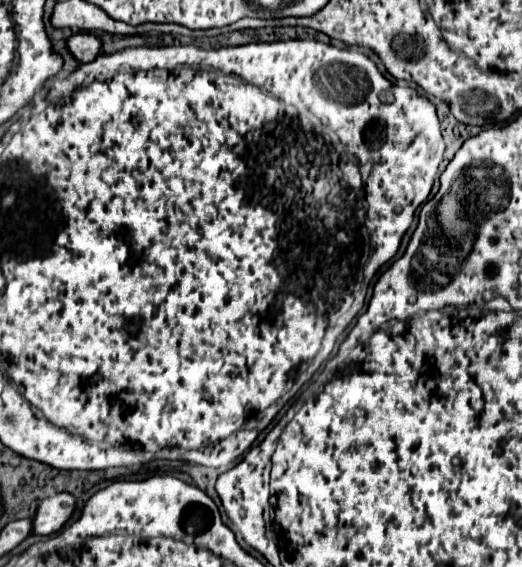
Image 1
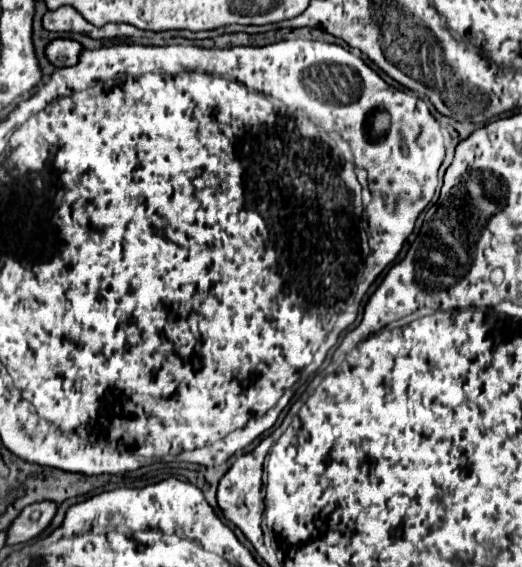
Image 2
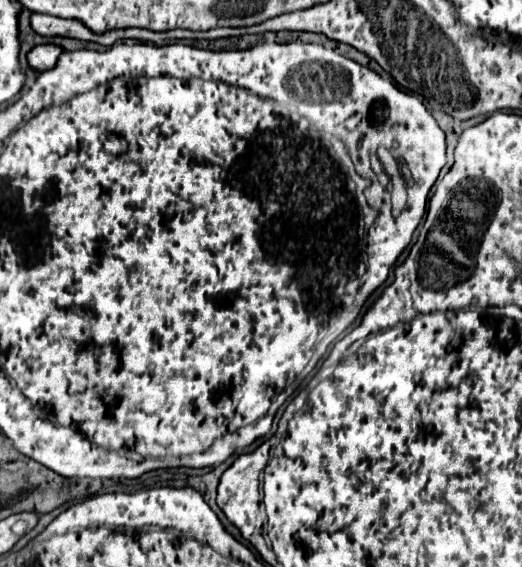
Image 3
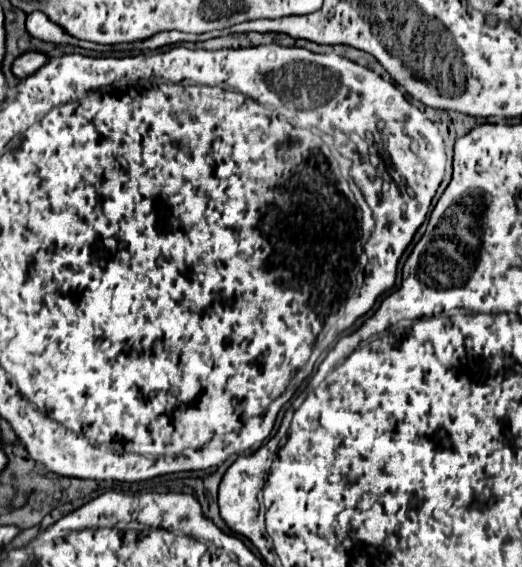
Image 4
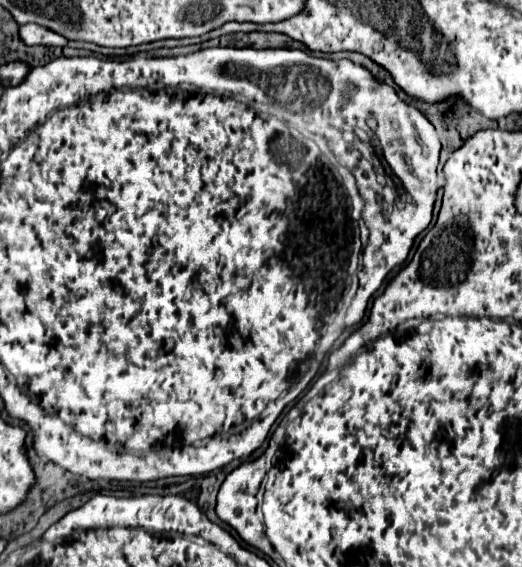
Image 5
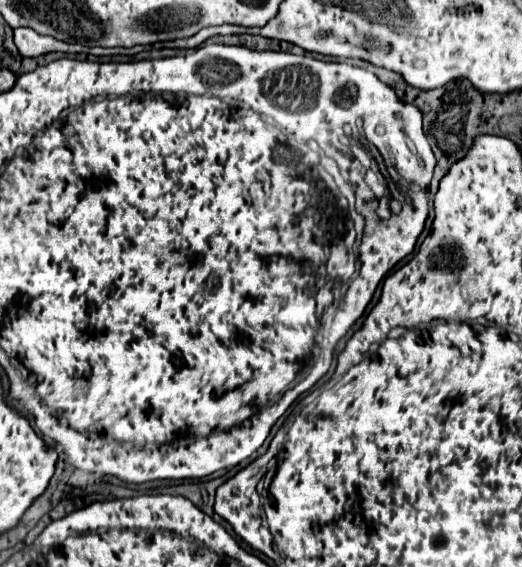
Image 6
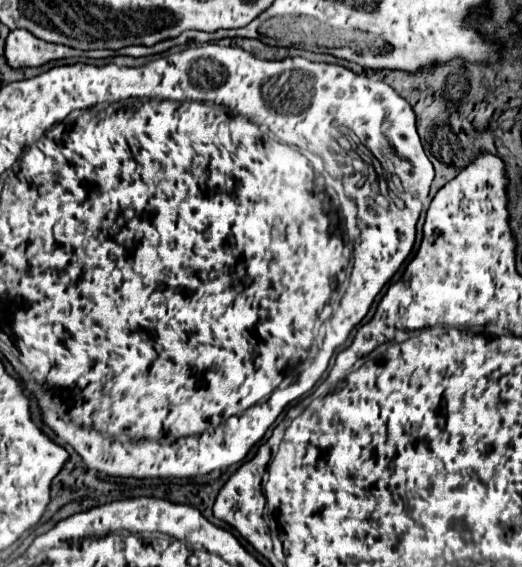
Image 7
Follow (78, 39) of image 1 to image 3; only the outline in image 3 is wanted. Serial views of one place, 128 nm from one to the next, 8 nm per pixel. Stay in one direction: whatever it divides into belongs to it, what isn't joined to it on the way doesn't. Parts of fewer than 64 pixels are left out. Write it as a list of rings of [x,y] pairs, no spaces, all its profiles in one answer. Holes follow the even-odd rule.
[[[42,44],[42,46],[34,46],[26,58],[28,58],[28,64],[32,70],[44,72],[44,70],[50,70],[56,66],[60,54],[62,54],[62,50],[58,46]]]

